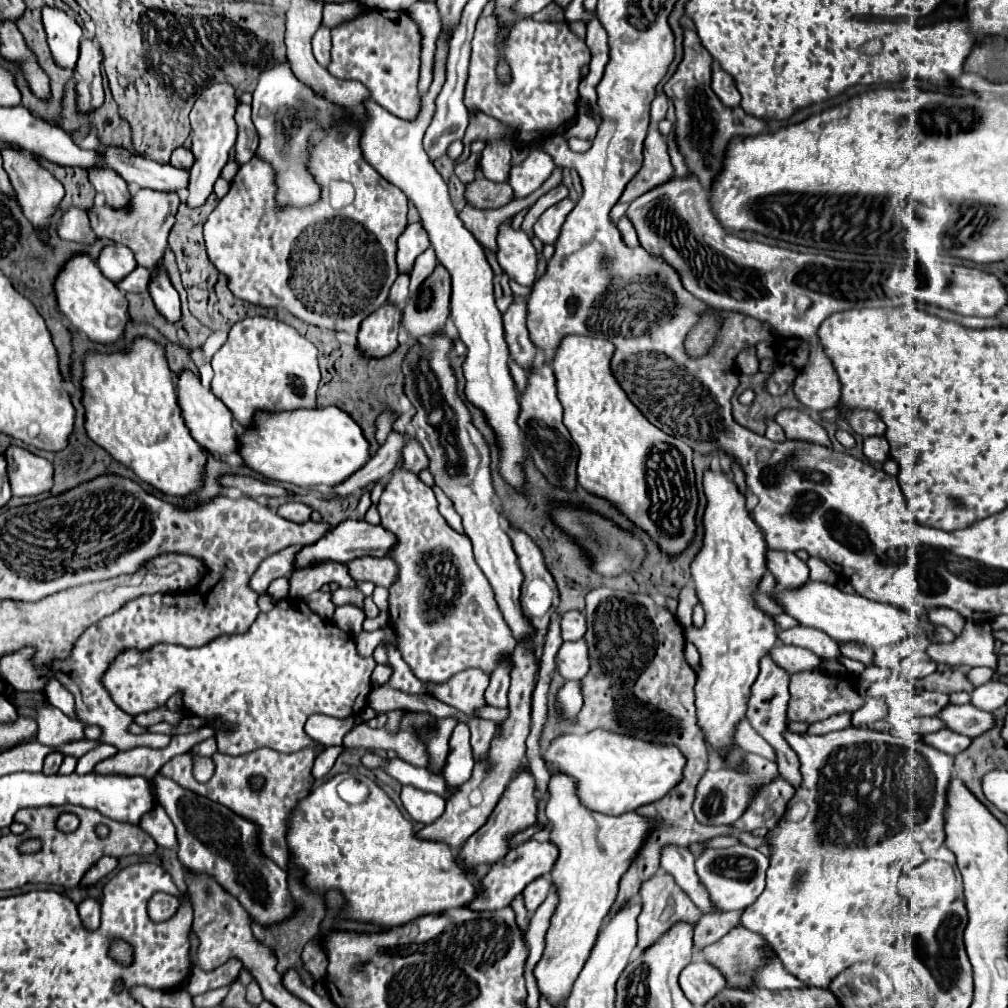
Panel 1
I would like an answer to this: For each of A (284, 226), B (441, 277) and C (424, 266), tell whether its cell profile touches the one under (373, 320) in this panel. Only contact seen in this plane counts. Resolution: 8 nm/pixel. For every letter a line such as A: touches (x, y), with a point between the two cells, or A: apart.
A: touches (369, 314)
B: touches (400, 318)
C: apart

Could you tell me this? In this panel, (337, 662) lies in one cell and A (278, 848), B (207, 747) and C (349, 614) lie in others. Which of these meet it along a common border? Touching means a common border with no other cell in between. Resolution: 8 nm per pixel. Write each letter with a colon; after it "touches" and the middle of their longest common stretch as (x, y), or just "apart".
A: touches (269, 748)
B: touches (216, 743)
C: touches (342, 628)

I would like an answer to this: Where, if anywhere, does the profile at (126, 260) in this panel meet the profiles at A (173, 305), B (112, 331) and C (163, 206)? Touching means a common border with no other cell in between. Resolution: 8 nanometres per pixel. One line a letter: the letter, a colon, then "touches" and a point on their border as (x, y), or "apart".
A: apart
B: touches (104, 274)
C: touches (129, 250)

